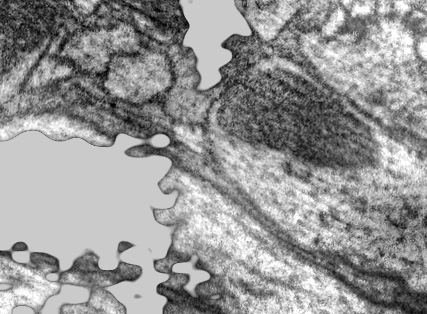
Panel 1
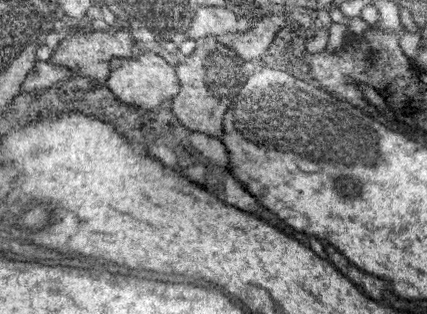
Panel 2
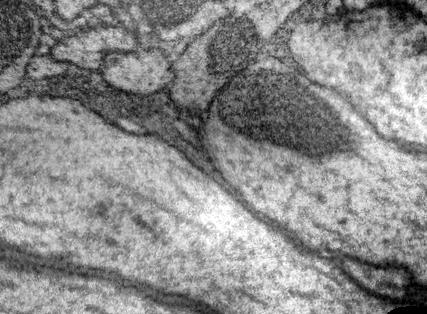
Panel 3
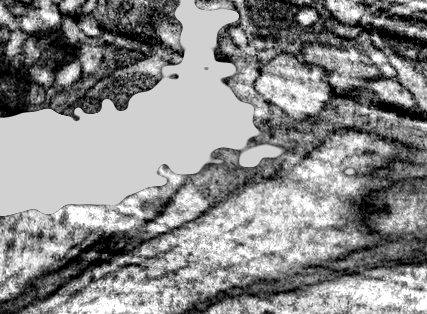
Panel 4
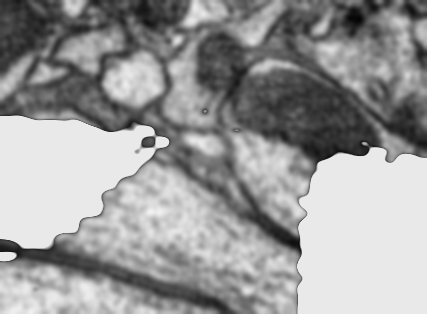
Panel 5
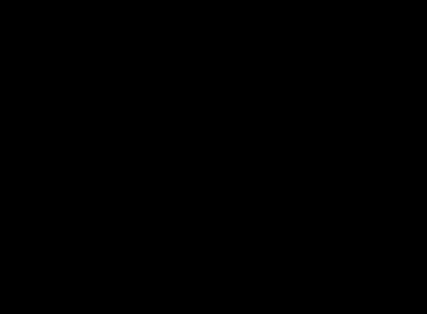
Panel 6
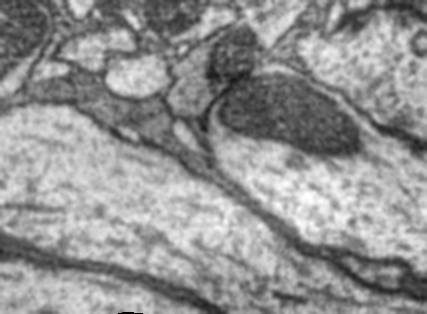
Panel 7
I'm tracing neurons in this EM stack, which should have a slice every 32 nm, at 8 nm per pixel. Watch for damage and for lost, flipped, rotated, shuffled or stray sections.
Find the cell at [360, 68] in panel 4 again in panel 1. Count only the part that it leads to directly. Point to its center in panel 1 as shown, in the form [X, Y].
[94, 49]

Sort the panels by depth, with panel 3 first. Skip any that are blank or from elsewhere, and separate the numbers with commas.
3, 7, 1, 5, 2, 4

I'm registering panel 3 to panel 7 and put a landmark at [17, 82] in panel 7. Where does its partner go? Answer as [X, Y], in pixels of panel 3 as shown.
[13, 80]

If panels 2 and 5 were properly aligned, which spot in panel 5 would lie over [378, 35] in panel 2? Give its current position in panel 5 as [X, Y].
[385, 17]

